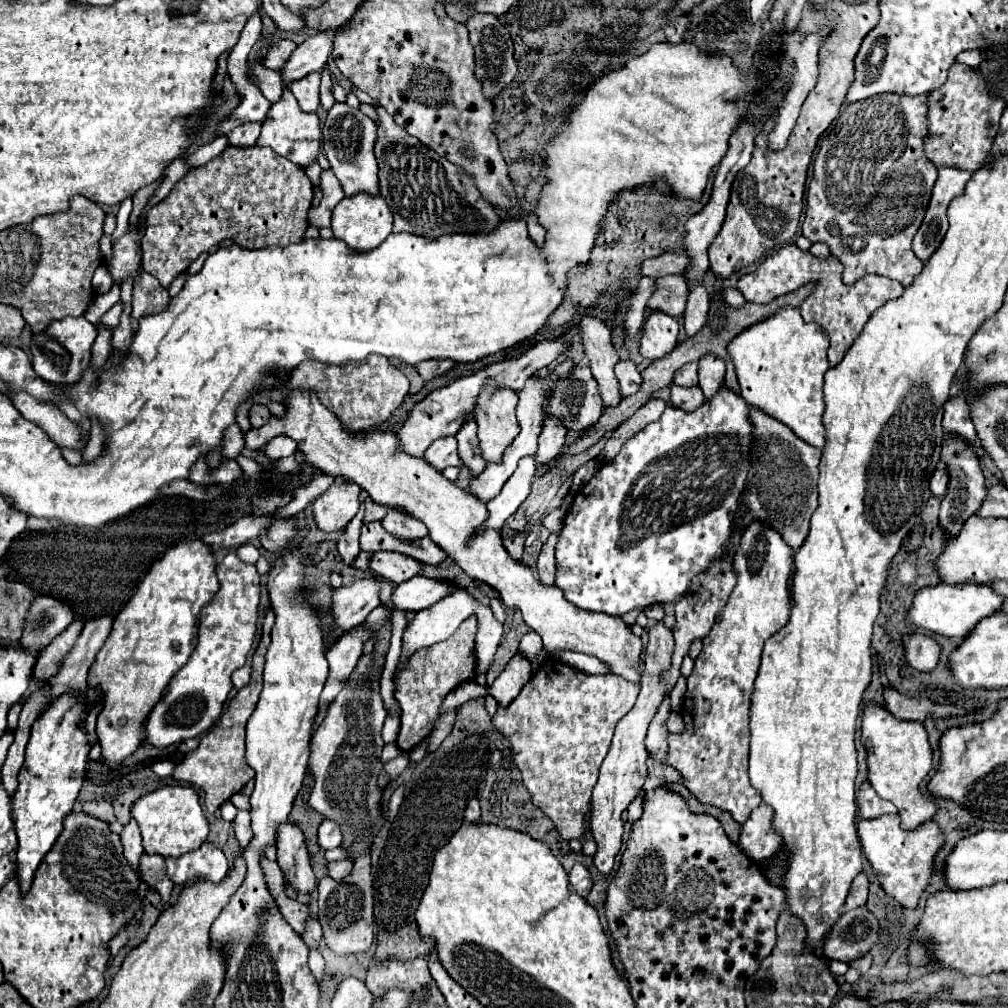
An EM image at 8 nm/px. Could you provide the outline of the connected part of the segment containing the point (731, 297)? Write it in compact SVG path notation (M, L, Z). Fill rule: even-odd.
M720 288L720 292L722 292L724 302L726 302L726 304L730 304L730 306L746 304L746 300L742 298L742 294L738 294L738 290L736 290L736 288Z

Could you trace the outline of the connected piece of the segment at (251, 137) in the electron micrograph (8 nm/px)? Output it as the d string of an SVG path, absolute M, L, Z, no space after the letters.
M248 122L248 124L240 124L236 128L234 134L228 136L232 146L254 146L256 138L260 132L260 122Z

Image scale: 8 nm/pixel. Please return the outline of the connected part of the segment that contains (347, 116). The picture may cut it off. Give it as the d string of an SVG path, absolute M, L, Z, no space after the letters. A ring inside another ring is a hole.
M334 104L322 126L322 150L328 156L330 168L340 180L344 196L354 196L366 192L370 196L380 196L378 190L378 164L374 158L376 124L364 116L358 108L348 108L346 104Z

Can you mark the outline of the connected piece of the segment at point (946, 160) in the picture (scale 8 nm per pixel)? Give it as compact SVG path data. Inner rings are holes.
M954 62L948 70L946 82L940 88L928 92L926 106L928 106L926 116L928 134L924 136L926 156L938 168L958 166L966 170L978 170L998 132L998 122L1006 104L1002 104L1002 100L992 100L988 96L986 84L982 84L982 78L978 76L976 68Z

